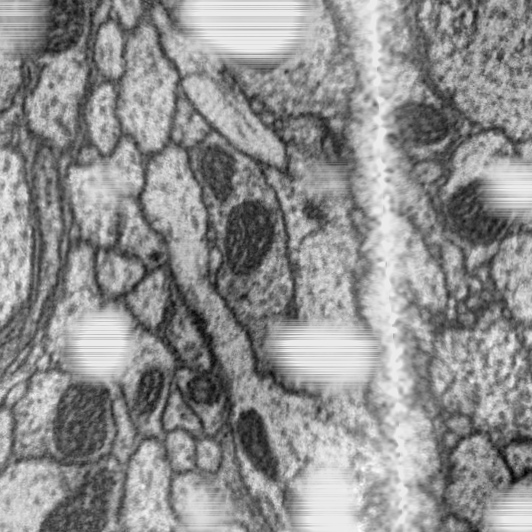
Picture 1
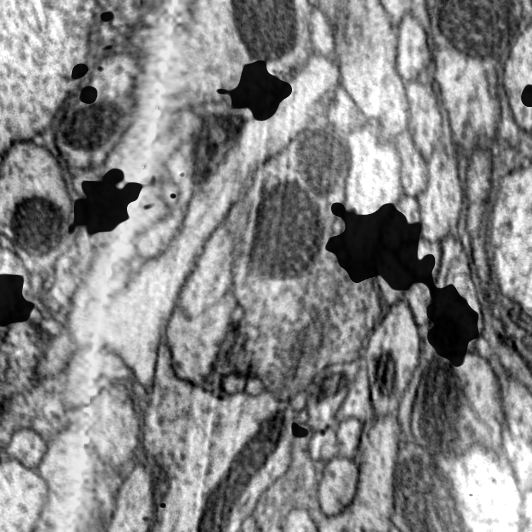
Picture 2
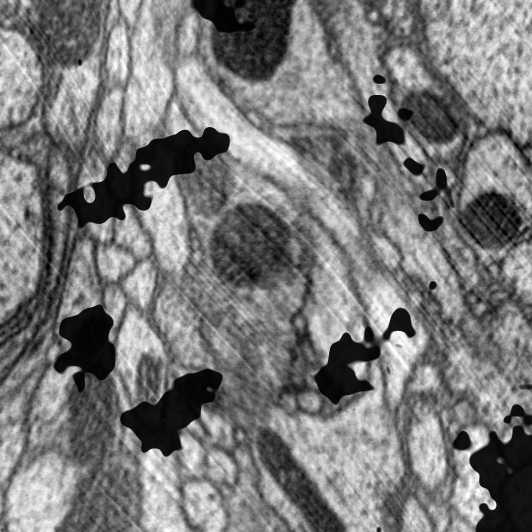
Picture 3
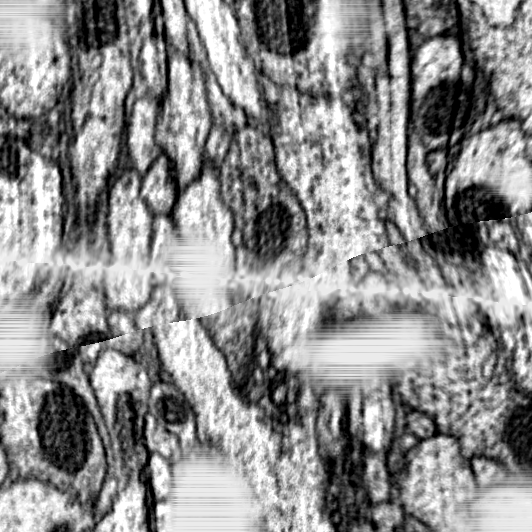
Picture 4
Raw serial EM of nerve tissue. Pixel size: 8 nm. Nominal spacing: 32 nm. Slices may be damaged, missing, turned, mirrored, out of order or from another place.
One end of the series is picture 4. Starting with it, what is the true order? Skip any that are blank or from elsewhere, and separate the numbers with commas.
4, 1, 3, 2

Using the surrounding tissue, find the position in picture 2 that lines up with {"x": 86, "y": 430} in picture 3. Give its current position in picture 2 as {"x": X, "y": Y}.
{"x": 445, "y": 426}

